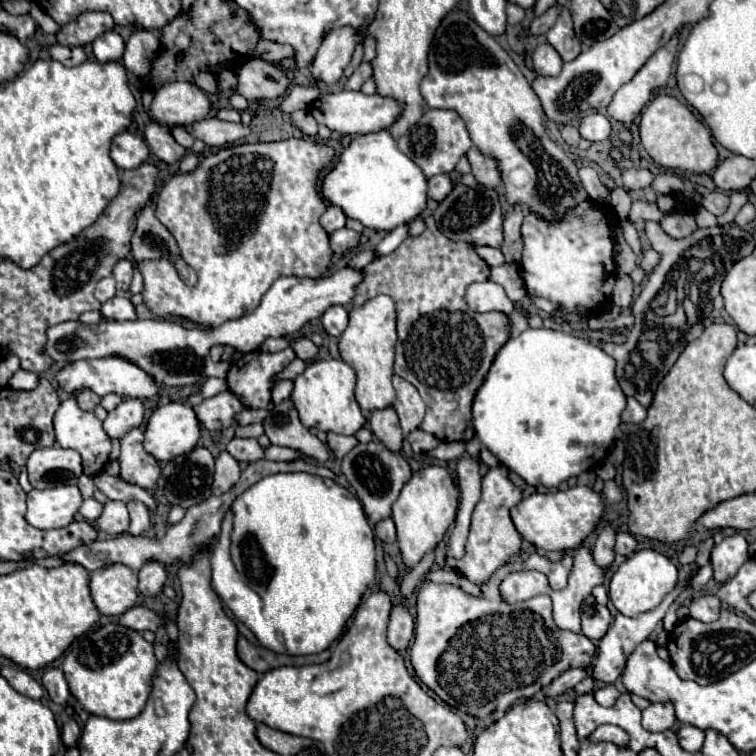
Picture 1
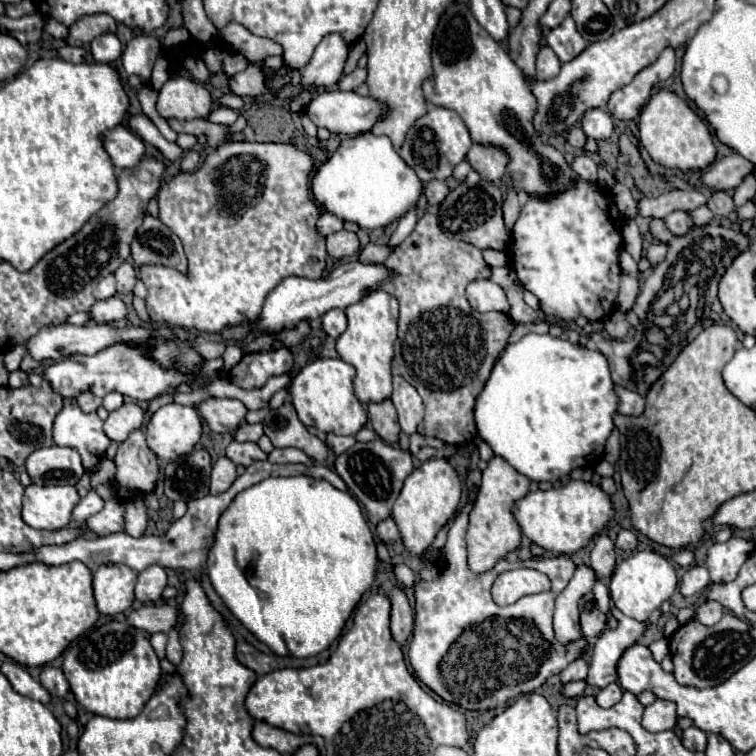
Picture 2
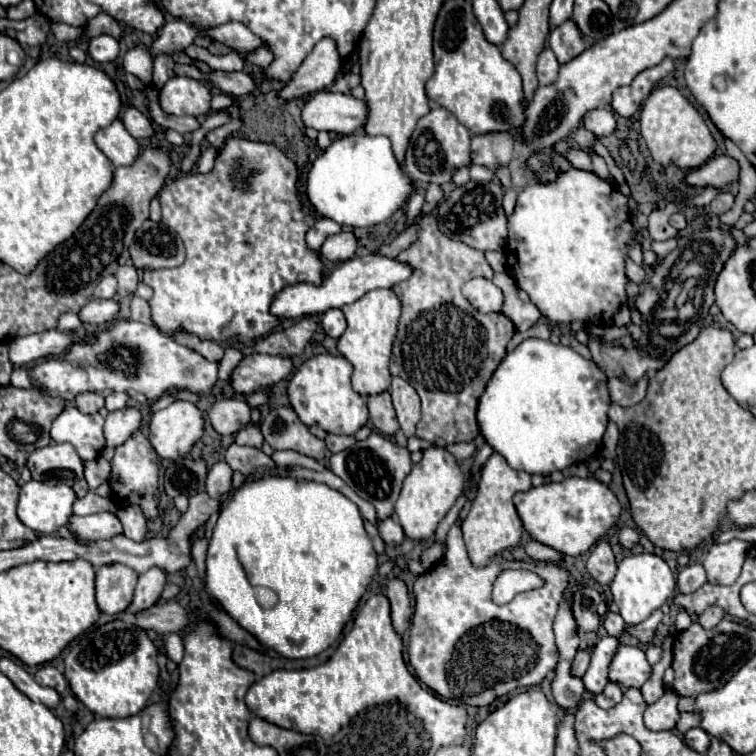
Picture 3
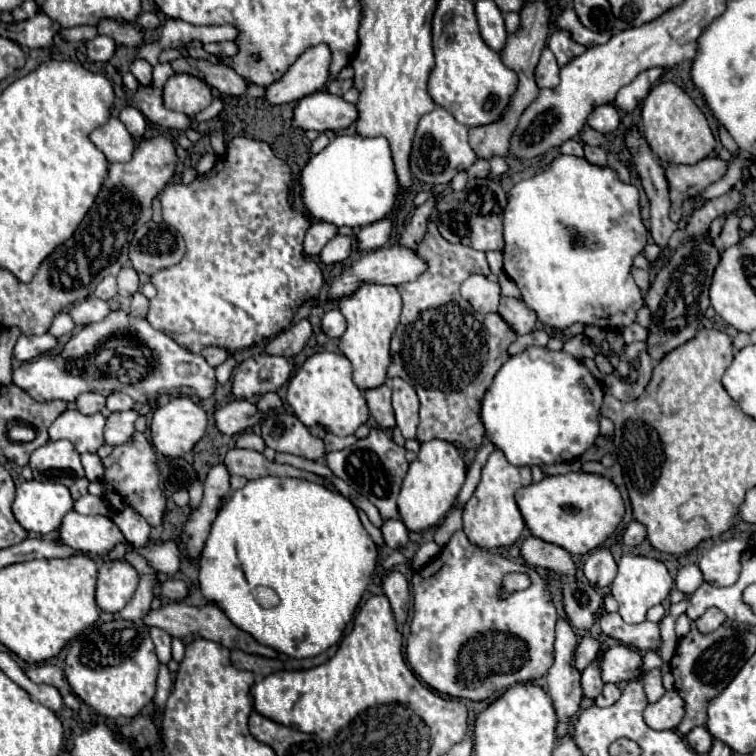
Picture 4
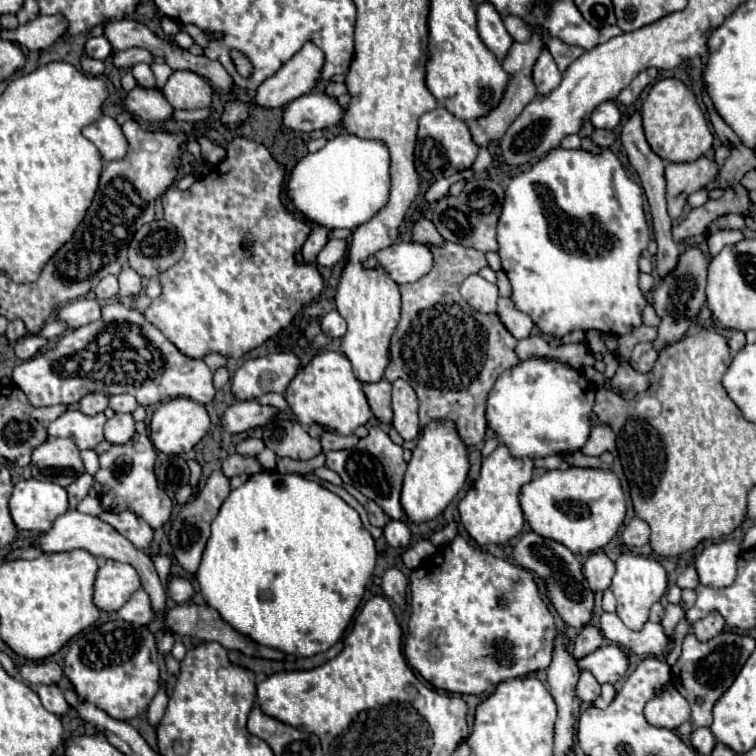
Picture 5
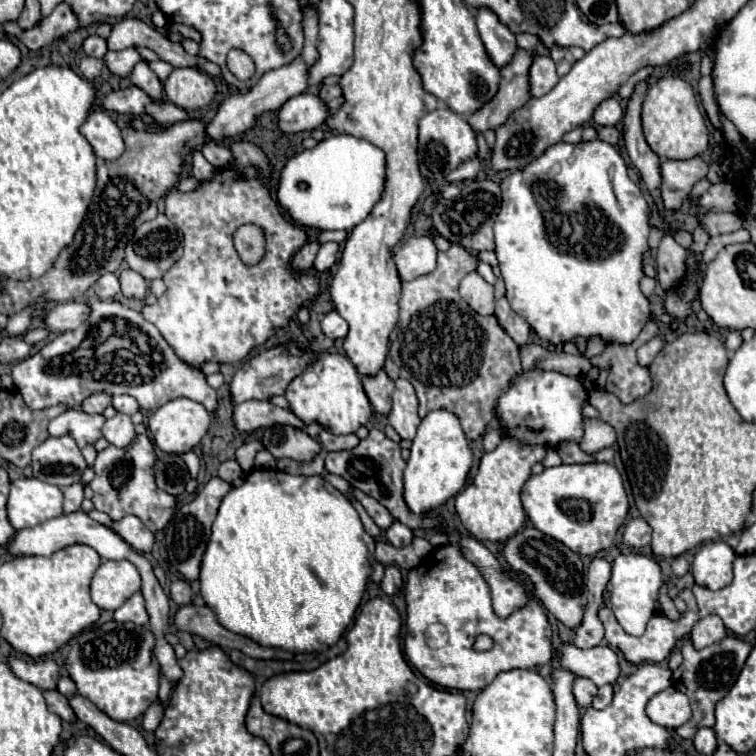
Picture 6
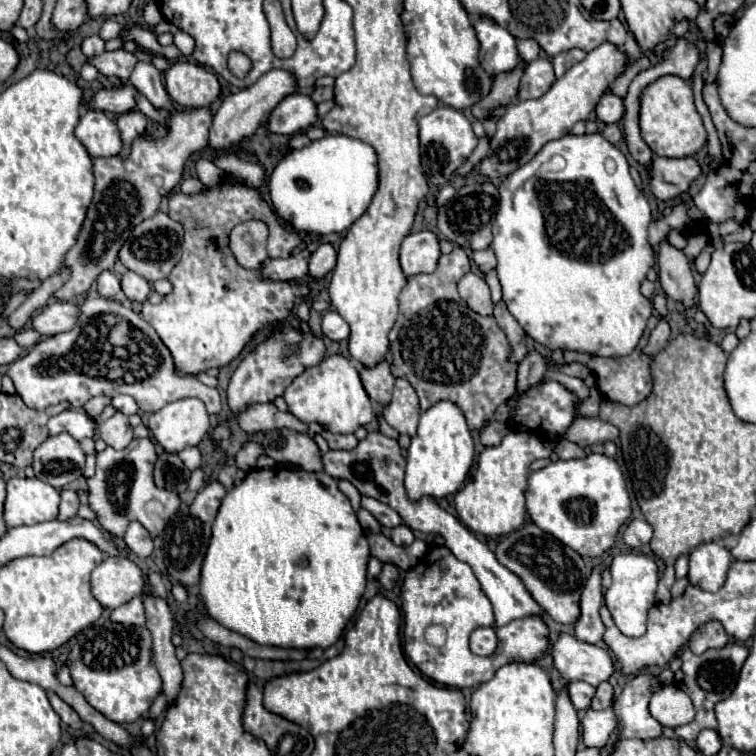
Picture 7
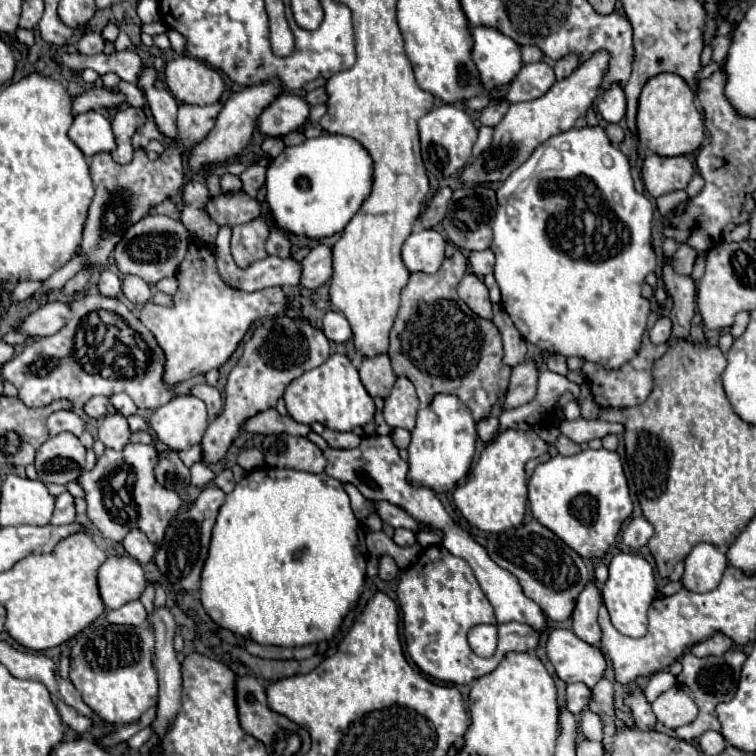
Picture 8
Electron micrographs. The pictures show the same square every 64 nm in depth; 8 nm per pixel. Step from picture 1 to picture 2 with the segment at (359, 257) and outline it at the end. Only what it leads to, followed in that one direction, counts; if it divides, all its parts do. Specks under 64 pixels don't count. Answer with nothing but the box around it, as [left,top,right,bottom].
[360,244,394,262]

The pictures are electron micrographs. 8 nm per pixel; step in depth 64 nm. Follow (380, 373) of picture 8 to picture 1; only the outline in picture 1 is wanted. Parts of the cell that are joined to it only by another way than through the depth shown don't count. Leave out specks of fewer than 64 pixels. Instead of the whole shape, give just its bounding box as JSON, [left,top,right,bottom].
[370,406,402,450]

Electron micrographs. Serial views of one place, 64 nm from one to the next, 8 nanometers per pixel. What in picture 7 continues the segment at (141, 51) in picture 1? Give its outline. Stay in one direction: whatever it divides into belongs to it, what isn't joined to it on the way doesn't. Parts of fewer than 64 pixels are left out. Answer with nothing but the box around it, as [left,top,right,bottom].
[130,62,176,114]

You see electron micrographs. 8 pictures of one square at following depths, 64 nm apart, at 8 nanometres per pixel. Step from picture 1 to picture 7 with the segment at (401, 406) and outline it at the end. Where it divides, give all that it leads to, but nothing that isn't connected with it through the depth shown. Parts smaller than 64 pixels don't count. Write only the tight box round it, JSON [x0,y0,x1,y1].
[382,378,420,436]

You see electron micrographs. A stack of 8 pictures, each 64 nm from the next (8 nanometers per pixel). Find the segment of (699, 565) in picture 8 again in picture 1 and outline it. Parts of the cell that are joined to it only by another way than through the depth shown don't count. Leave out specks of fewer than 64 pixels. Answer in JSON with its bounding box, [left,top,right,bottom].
[710,534,750,582]

